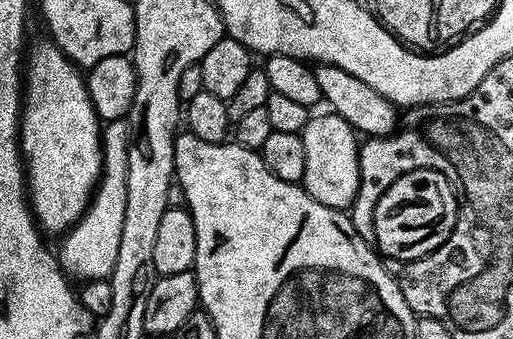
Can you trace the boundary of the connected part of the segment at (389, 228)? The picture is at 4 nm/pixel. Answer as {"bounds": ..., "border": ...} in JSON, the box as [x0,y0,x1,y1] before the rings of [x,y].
{"bounds":[373,170,457,263],"border":[[[410,170],[402,174],[377,202],[373,213],[373,242],[387,260],[403,263],[423,259],[448,239],[457,220],[457,192],[450,180],[436,170]]]}

